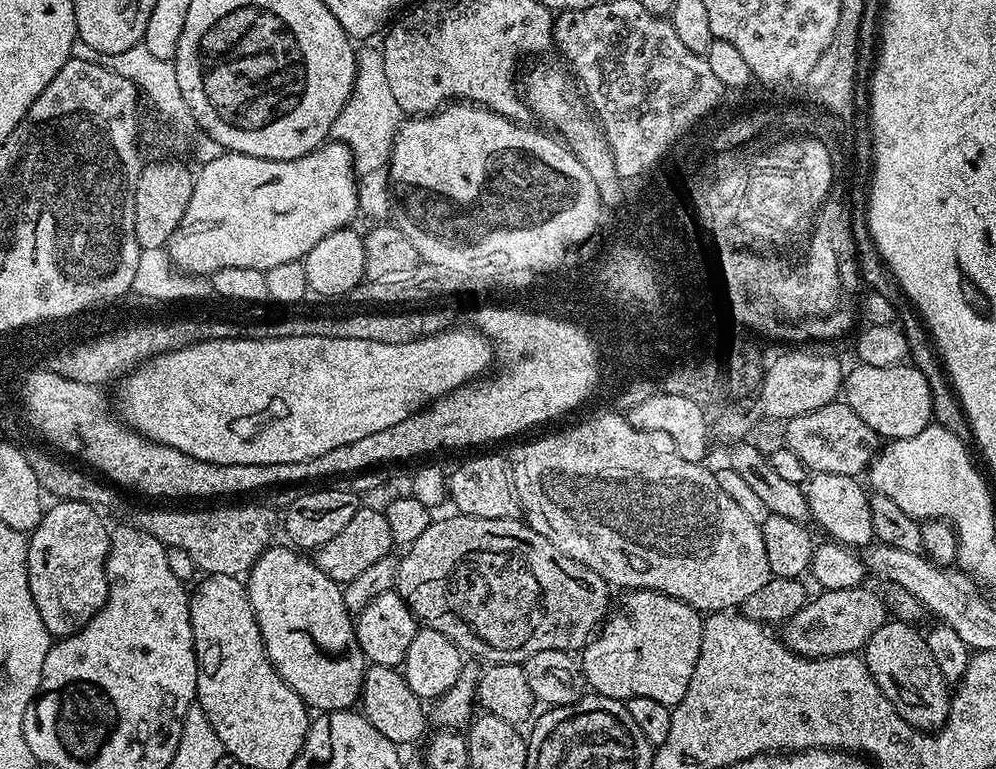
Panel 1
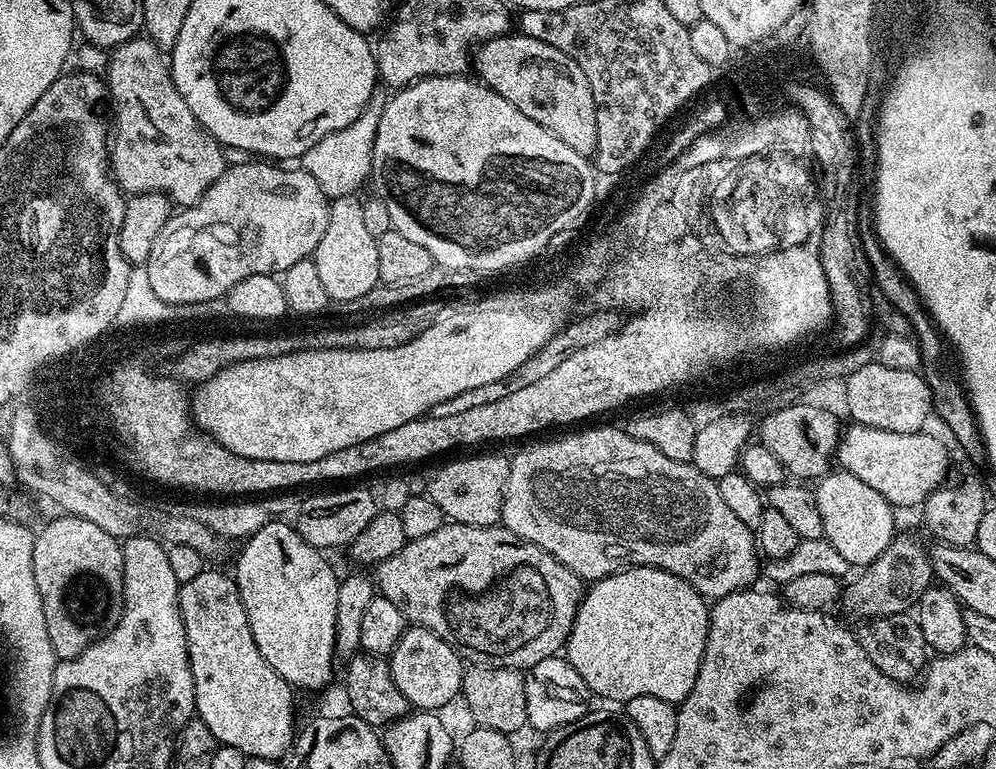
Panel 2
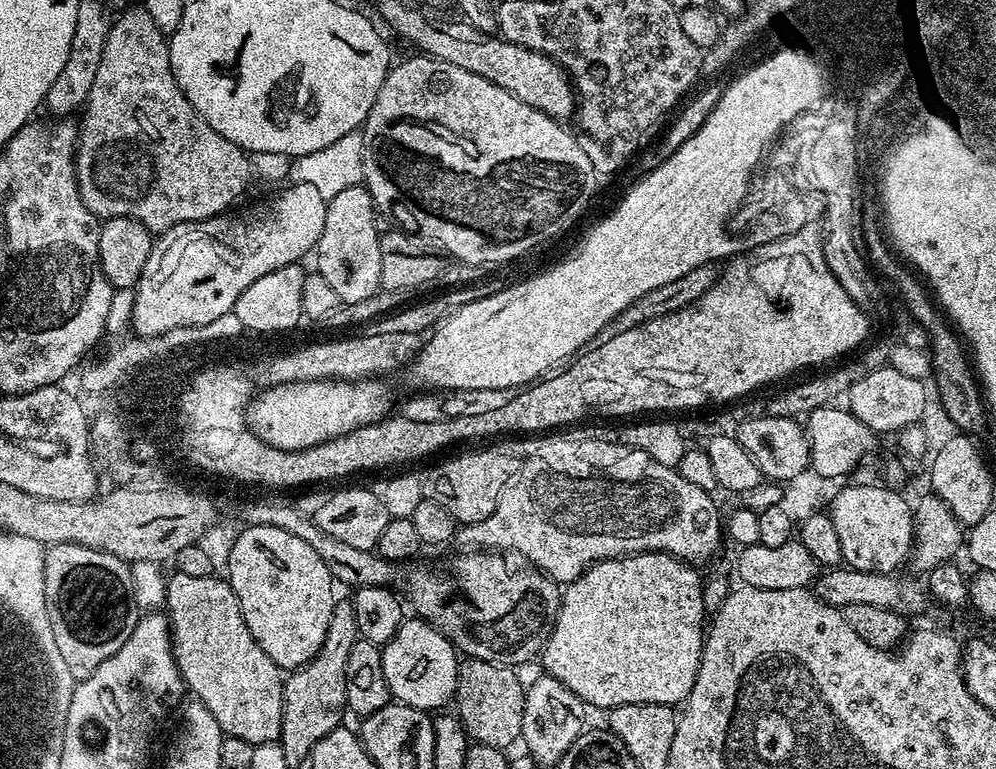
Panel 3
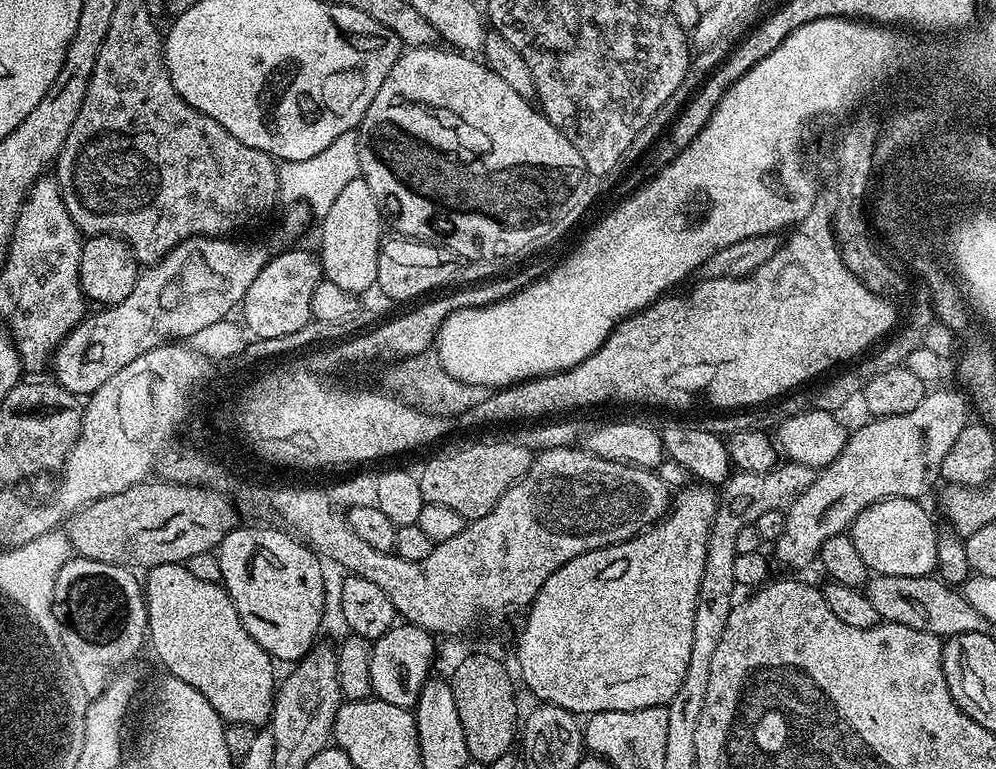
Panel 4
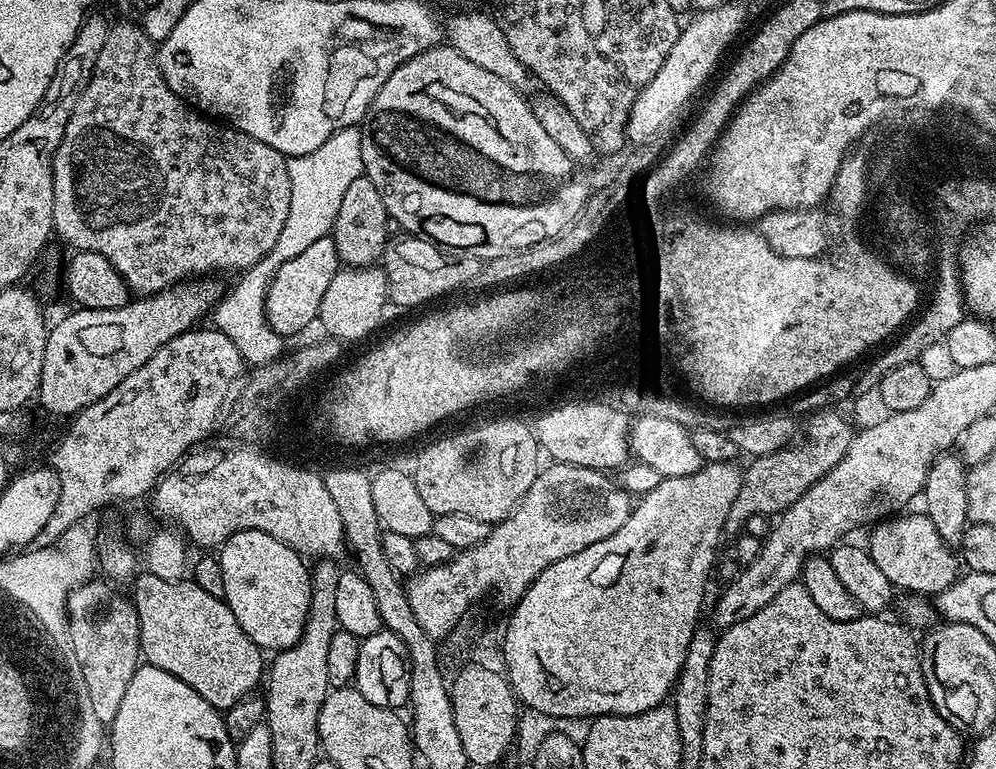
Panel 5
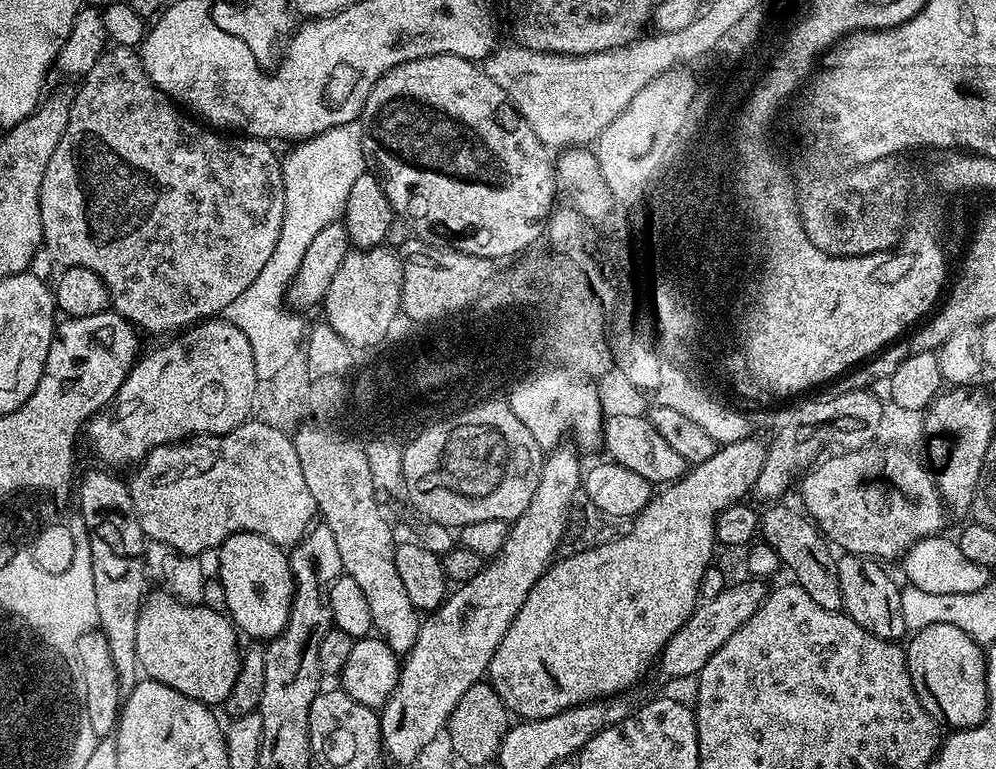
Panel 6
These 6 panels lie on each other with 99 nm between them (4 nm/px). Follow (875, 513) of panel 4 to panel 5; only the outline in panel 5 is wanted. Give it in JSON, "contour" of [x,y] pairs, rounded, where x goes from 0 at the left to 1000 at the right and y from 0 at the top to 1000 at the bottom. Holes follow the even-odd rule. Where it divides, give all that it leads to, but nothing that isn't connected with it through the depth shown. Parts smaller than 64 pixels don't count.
{"contour":[[[923,670],[904,671],[901,676],[892,674],[881,680],[874,688],[876,698],[869,704],[869,711],[878,732],[886,740],[886,746],[894,752],[897,766],[936,778],[949,770],[962,753],[962,723],[946,700],[946,694],[938,689],[938,679],[934,679],[932,670]]]}

